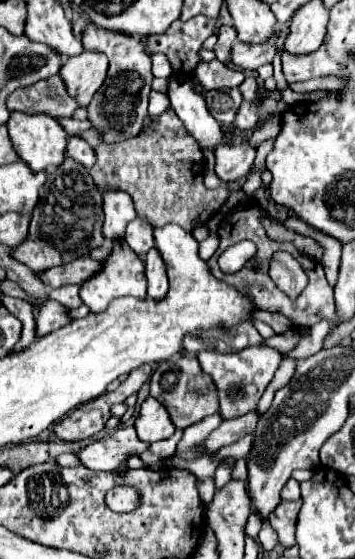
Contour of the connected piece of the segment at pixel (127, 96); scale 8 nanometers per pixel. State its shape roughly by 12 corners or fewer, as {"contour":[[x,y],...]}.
{"contour":[[90,24],[108,76],[88,106],[106,144],[138,136],[154,78],[140,36]]}

